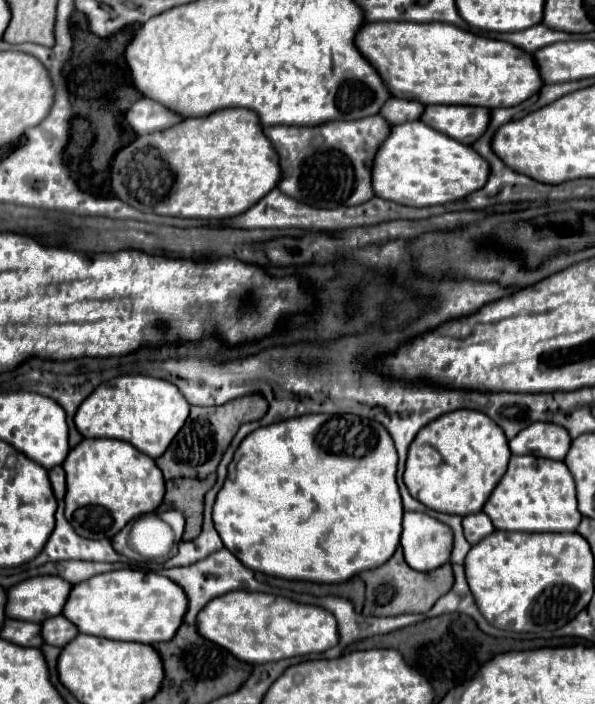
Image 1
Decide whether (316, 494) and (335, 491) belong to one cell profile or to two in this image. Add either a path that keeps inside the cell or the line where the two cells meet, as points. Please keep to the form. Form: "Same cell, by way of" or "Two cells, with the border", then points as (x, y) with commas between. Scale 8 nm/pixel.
Same cell, by way of (325, 494)

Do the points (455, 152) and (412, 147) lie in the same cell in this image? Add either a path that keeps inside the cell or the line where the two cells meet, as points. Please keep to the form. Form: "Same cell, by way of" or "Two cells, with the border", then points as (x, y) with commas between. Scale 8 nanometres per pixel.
Same cell, by way of (426, 146), (414, 153)

